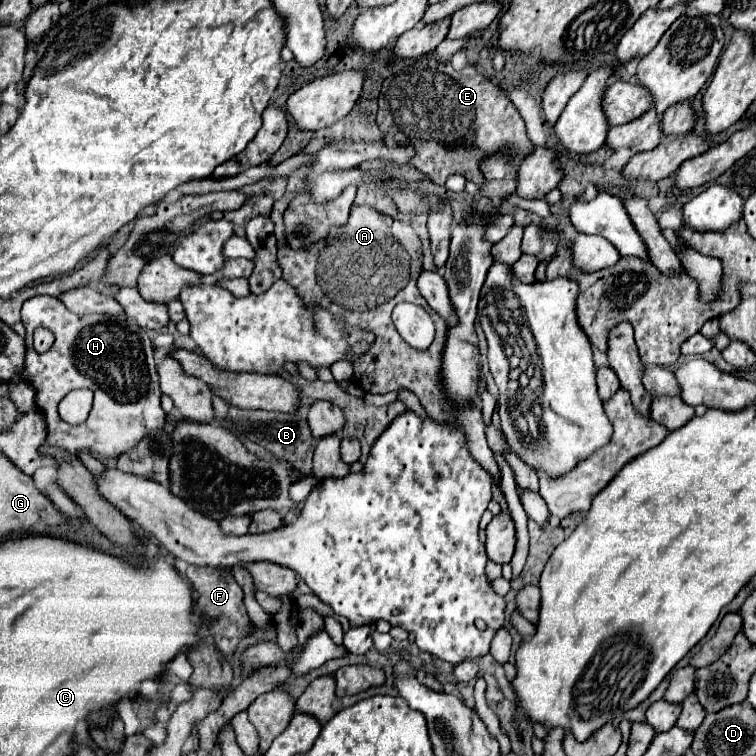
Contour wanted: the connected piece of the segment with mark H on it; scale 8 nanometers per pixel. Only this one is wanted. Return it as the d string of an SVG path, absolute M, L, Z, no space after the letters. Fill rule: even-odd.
M33 296L21 308L21 322L25 326L27 344L21 376L29 386L33 386L35 404L45 416L47 444L67 448L73 456L77 450L93 450L101 456L119 456L127 452L127 448L133 448L153 428L165 426L153 346L147 332L135 320L103 314L77 316L53 296ZM37 326L49 328L55 334L55 344L45 354L33 350L33 330ZM77 388L93 392L93 406L83 424L71 426L59 418L57 404Z

